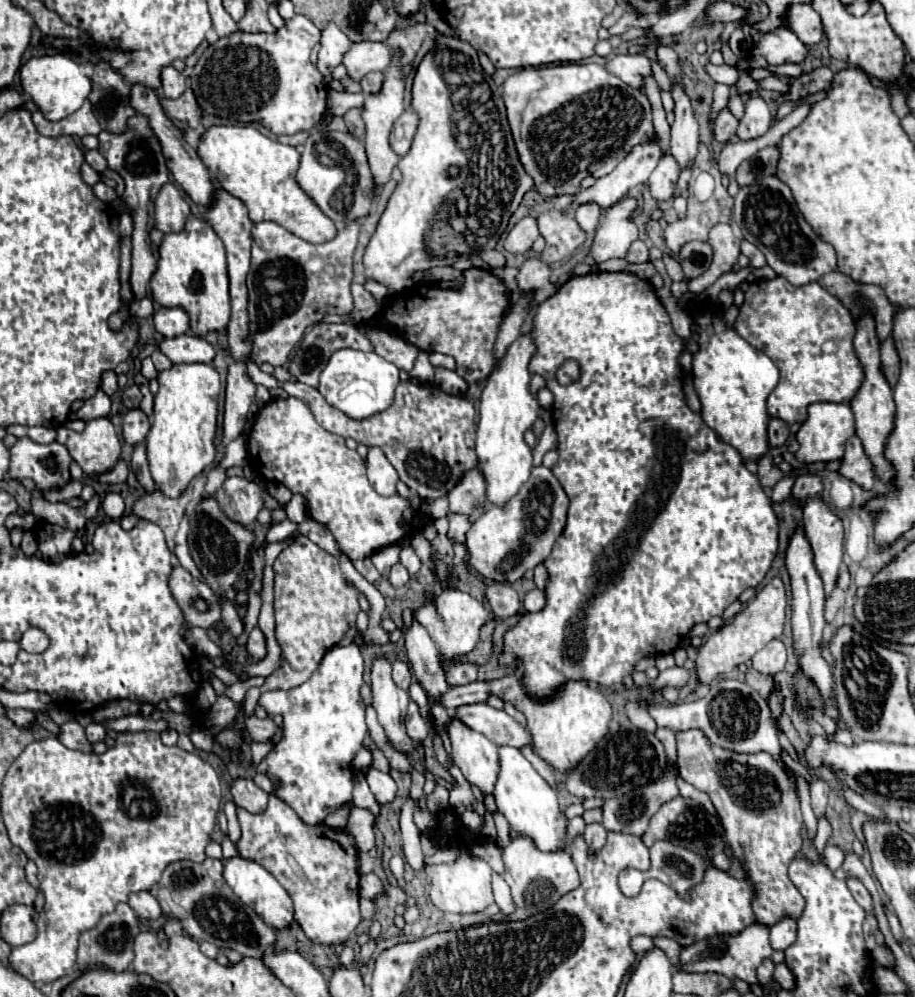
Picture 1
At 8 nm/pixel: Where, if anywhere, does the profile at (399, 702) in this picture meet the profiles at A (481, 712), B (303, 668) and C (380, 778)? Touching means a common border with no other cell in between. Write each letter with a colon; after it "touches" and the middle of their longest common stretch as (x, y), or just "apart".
A: apart
B: apart
C: apart

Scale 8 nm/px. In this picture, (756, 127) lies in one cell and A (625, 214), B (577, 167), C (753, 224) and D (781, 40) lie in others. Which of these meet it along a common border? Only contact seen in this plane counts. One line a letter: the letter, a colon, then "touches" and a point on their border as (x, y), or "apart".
A: apart
B: apart
C: apart
D: apart

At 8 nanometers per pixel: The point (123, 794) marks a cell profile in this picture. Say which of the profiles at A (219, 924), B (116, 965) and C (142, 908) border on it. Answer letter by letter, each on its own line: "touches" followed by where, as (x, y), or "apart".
A: touches (175, 862)
B: touches (92, 928)
C: touches (136, 891)

